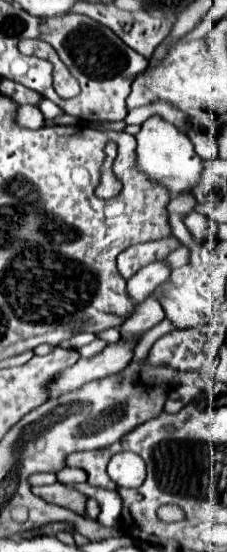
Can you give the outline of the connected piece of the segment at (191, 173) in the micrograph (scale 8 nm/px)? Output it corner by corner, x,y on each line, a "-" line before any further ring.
151,116
143,122
141,130
135,134
137,138
137,148
135,148
135,170
145,174
151,182
157,182
169,194
181,196
193,192
195,186
201,184
203,172
205,172
205,162
203,158
195,152
191,140
179,132
173,124
165,122
159,116

